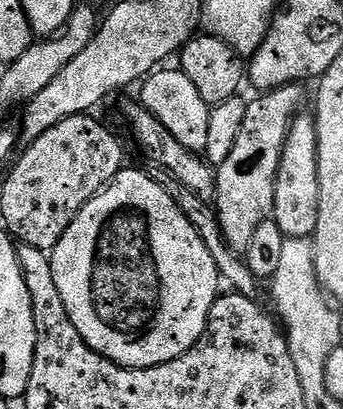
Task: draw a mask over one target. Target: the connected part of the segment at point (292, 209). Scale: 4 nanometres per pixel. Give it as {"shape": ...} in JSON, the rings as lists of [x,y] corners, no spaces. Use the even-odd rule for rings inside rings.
{"shape":[[[299,114],[291,122],[286,135],[274,191],[272,218],[280,226],[280,230],[284,230],[287,238],[310,238],[316,230],[316,218],[320,206],[320,184],[316,182],[317,161],[318,147],[313,115]]]}

